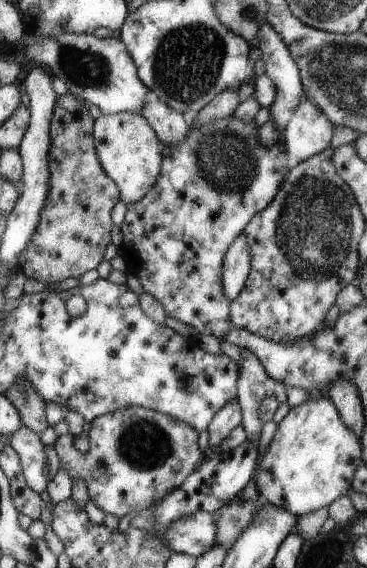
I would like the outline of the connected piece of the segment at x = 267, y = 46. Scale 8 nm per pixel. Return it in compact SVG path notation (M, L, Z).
M267 21L258 29L255 38L258 39L257 48L259 48L262 53L260 59L264 63L264 73L269 76L269 79L271 79L275 88L275 97L267 110L276 132L281 136L281 139L276 143L281 143L283 130L285 129L289 118L292 116L294 109L297 107L297 104L303 97L302 82L298 73L296 61L291 53L289 53L287 45L283 43L282 39L278 36L278 33L275 33L275 30L267 23Z

